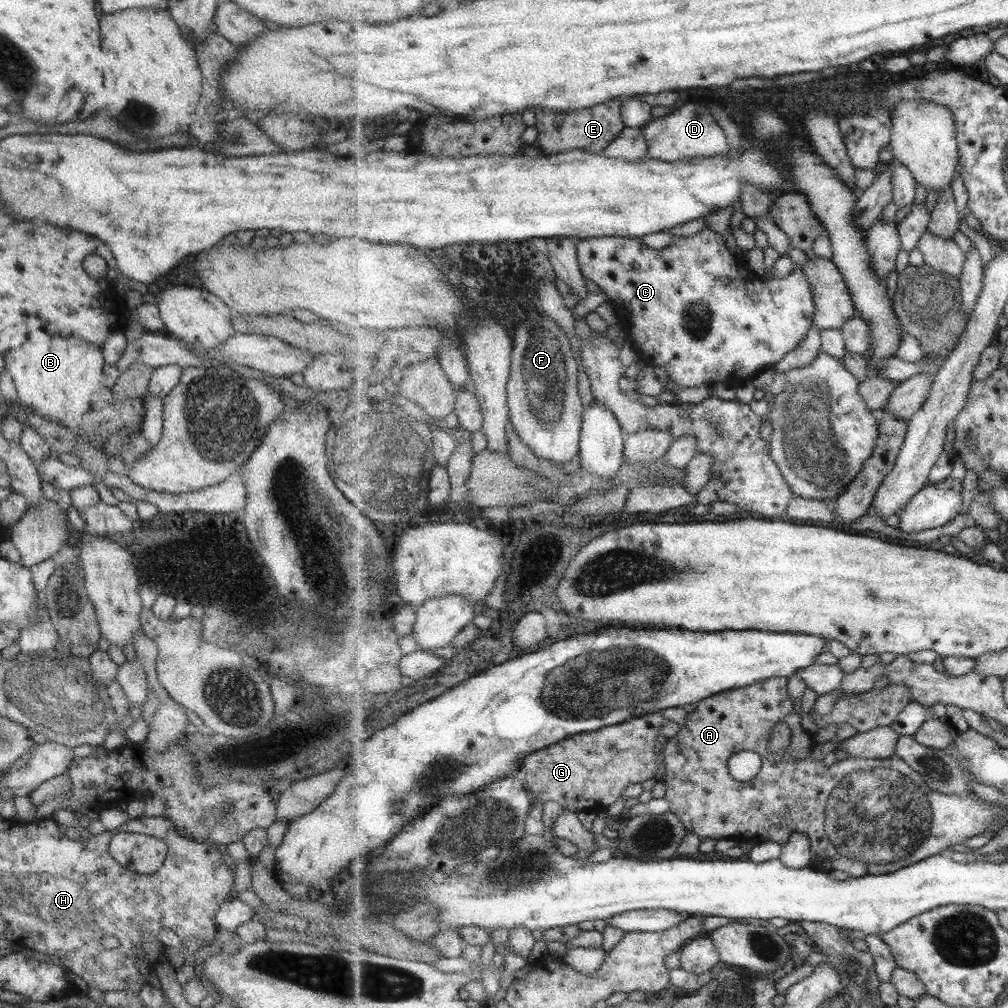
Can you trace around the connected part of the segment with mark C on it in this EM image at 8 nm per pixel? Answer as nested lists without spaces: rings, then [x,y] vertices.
[[[710,227],[702,229],[693,236],[678,237],[677,241],[671,247],[665,249],[655,249],[642,242],[640,238],[632,236],[619,237],[594,237],[581,239],[578,244],[579,259],[585,278],[593,280],[596,284],[608,294],[609,301],[613,306],[622,306],[622,314],[626,314],[626,326],[630,326],[628,332],[629,338],[633,338],[642,352],[654,360],[656,366],[662,367],[670,380],[679,386],[694,388],[694,386],[714,385],[716,382],[723,382],[732,387],[739,385],[742,381],[753,380],[767,368],[772,368],[782,359],[794,352],[808,336],[810,328],[815,324],[817,313],[817,301],[814,298],[813,285],[808,279],[808,274],[800,266],[796,265],[790,276],[786,278],[768,277],[763,278],[758,273],[749,268],[749,265],[738,258],[730,248],[727,238],[724,238],[720,232],[711,230]]]

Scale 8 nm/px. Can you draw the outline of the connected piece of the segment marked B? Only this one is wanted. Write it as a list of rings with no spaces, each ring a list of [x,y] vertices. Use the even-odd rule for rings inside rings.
[[[62,335],[50,338],[50,342],[24,341],[6,351],[3,359],[17,388],[19,402],[64,426],[66,421],[76,420],[95,401],[105,365],[102,346]]]

